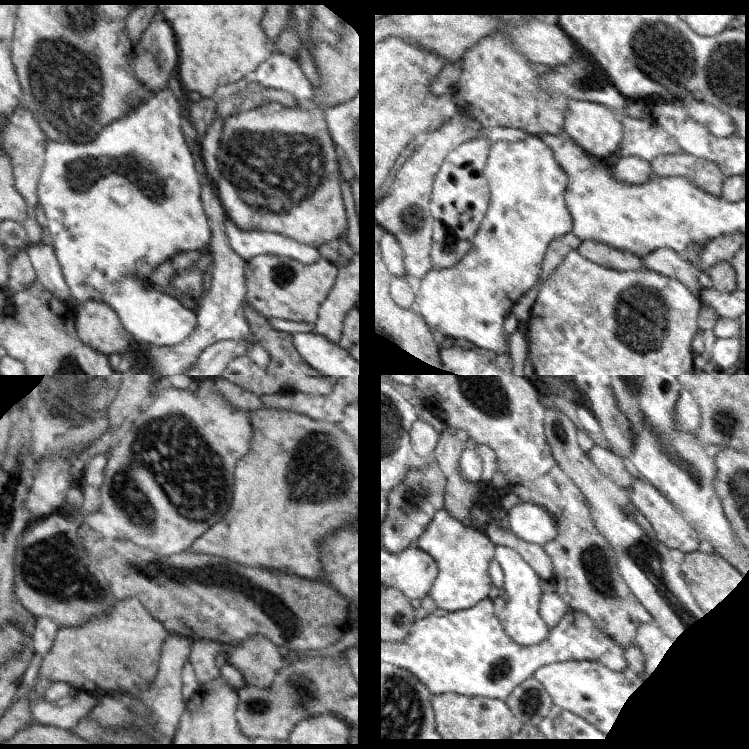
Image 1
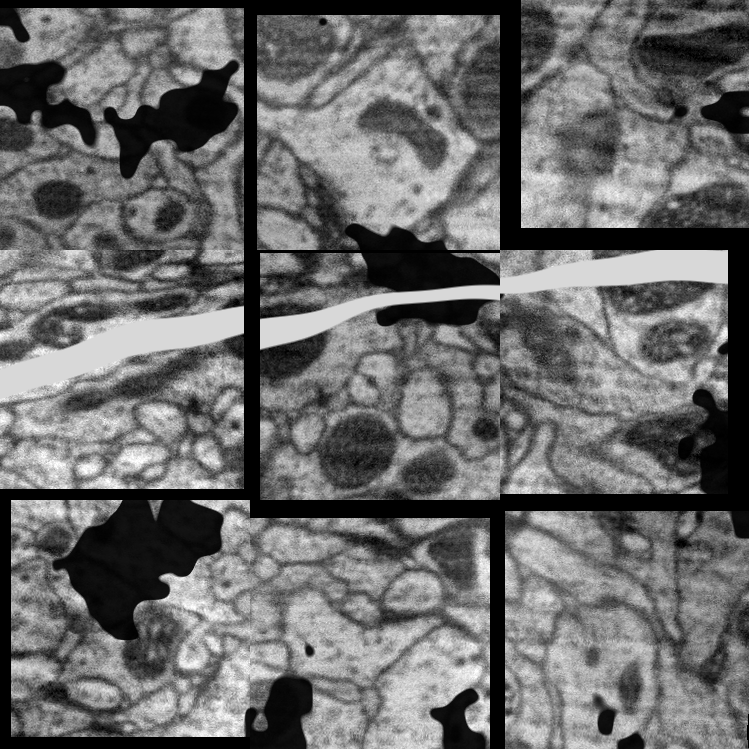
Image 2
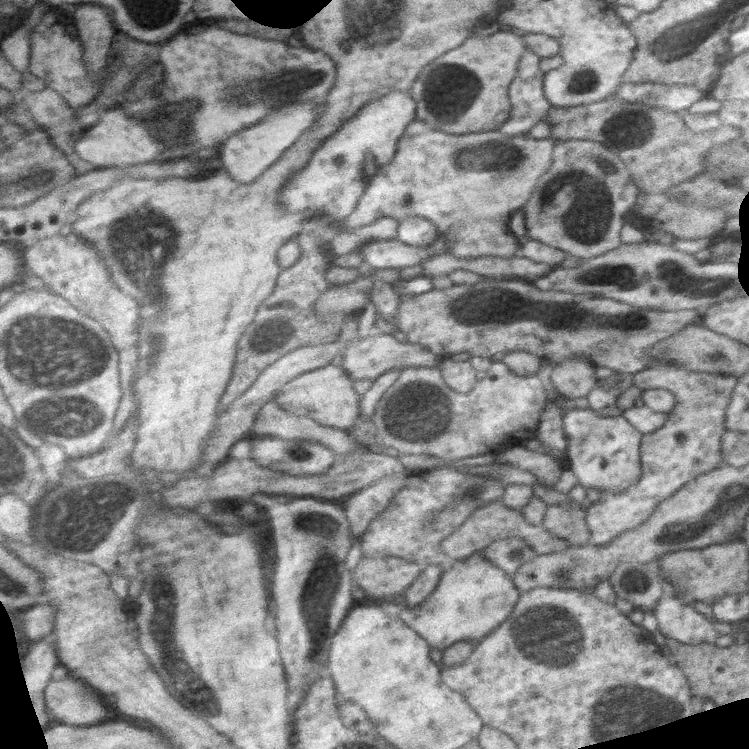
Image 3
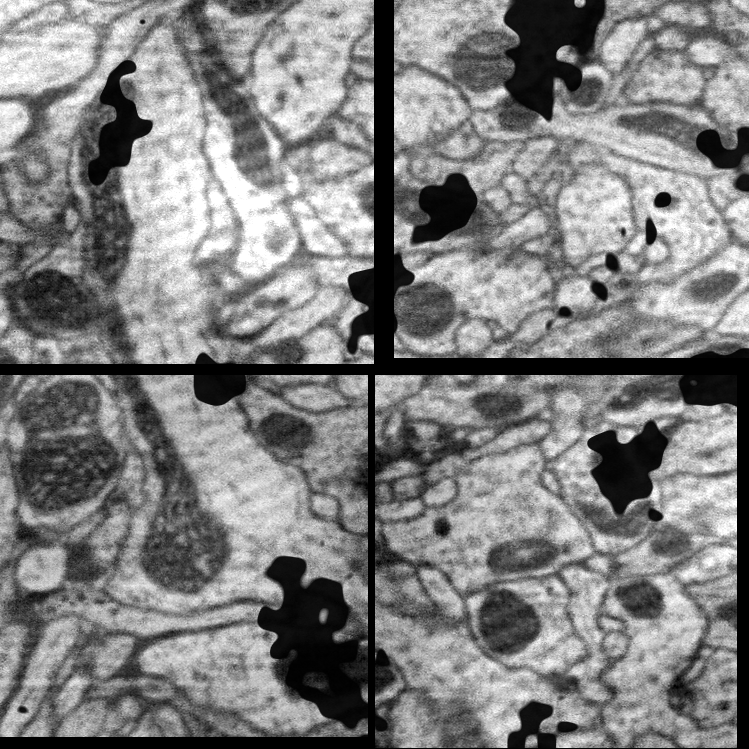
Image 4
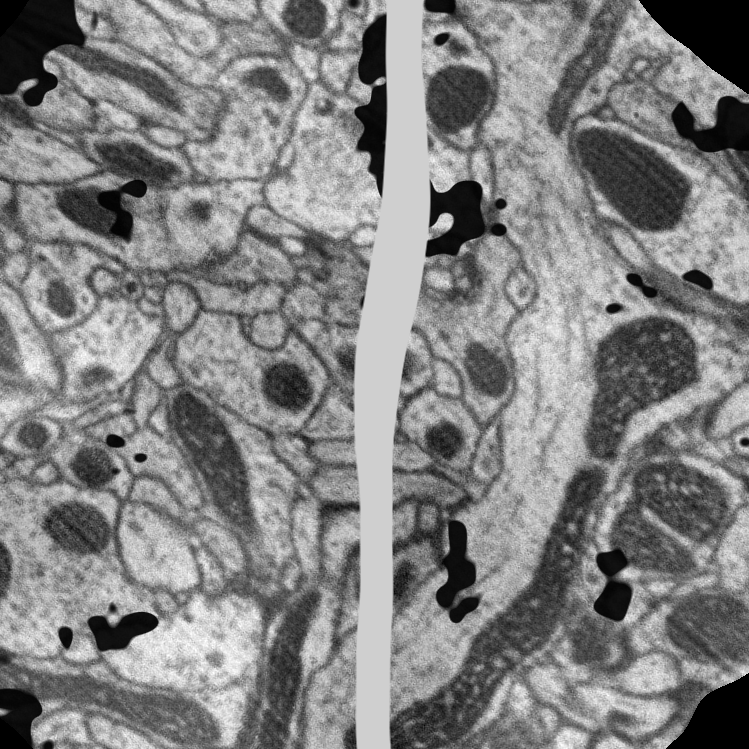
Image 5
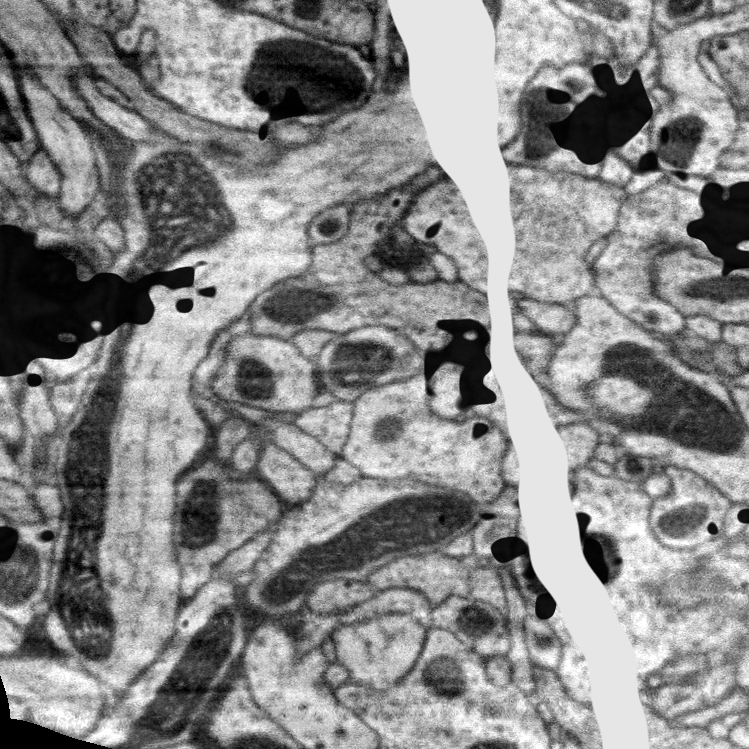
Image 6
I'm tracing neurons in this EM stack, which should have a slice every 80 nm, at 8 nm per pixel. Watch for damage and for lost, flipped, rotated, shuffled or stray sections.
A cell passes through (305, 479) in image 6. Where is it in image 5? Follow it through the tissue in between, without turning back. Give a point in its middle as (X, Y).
(336, 485)

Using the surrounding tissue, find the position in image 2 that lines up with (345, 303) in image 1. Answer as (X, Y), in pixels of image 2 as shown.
(130, 88)

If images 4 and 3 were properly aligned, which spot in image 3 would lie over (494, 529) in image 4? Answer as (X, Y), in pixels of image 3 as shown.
(460, 188)

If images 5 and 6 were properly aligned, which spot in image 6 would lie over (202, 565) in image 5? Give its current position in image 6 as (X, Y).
(337, 619)

